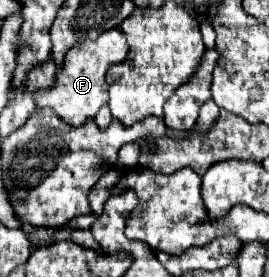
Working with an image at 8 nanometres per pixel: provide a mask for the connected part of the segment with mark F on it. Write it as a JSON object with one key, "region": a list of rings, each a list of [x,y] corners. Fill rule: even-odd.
{"region":[[[116,29],[104,31],[96,41],[80,41],[72,47],[72,51],[66,53],[64,67],[58,69],[56,85],[48,91],[40,91],[36,95],[36,105],[40,107],[52,107],[58,117],[72,125],[86,123],[88,119],[94,119],[98,109],[108,103],[108,85],[106,85],[106,71],[116,65],[124,63],[128,57],[128,45],[124,39],[124,33]]]}

